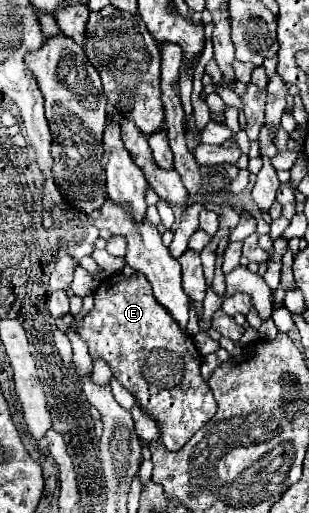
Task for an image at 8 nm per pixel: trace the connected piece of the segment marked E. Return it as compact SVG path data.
M114 274L102 280L94 292L94 310L84 316L78 334L86 340L90 356L106 360L122 386L138 398L144 414L160 424L168 450L180 450L216 414L212 390L200 376L202 358L194 340L184 336L166 308L156 302L144 274Z

